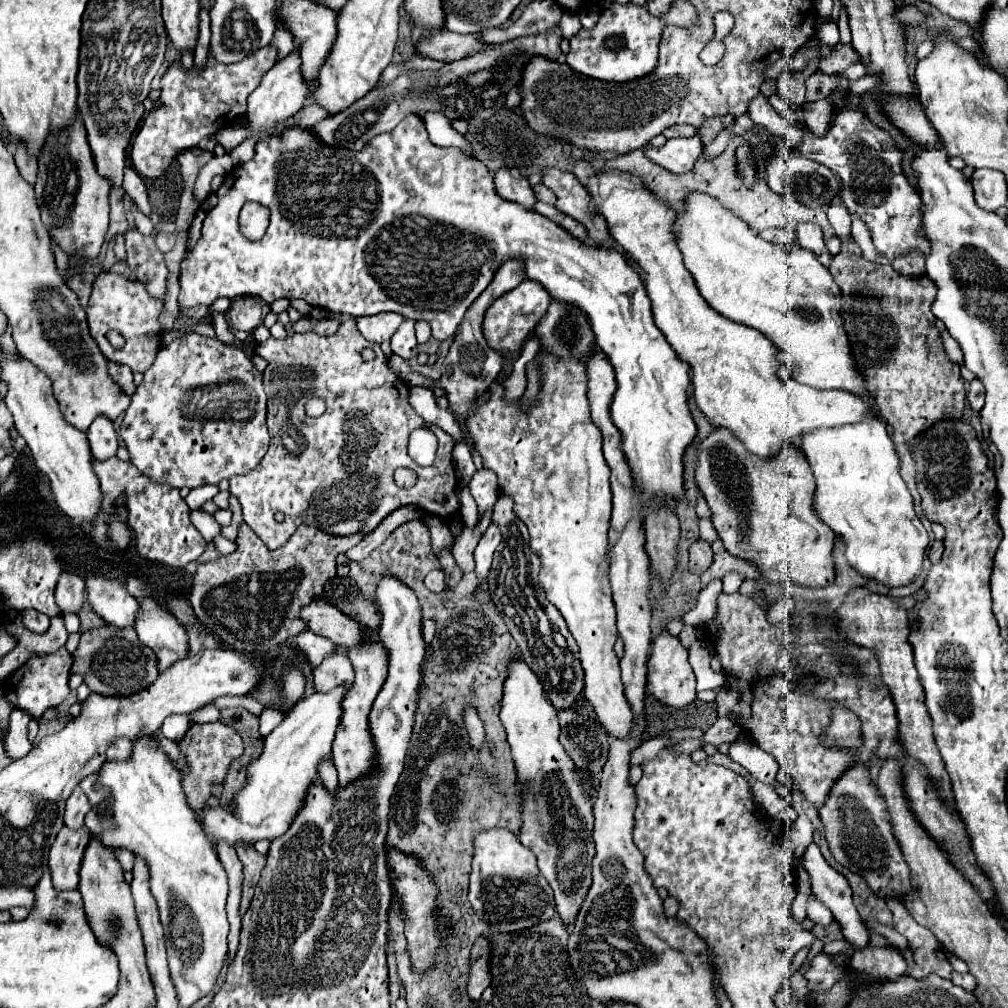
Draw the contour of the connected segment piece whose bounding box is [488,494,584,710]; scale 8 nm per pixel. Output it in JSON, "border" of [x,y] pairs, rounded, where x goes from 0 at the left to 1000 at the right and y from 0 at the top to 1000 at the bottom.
{"border":[[[500,490],[494,492],[488,514],[490,520],[494,520],[498,526],[498,538],[492,544],[490,558],[484,569],[486,593],[496,603],[500,617],[504,619],[504,625],[508,627],[510,635],[518,645],[520,657],[538,677],[540,687],[544,694],[550,698],[550,702],[552,704],[569,702],[571,694],[577,692],[579,685],[579,663],[575,661],[573,639],[567,633],[556,605],[548,597],[544,597],[540,585],[536,583],[534,577],[536,556],[526,546],[524,524],[518,520],[516,514],[512,514],[512,510],[508,508],[508,496],[504,496],[504,492]]]}

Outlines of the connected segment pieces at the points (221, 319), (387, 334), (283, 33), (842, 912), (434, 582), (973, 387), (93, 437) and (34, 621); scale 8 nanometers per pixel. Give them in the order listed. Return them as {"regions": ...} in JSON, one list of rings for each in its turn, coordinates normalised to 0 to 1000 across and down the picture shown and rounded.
{"regions":[[[[211,310],[211,311],[210,311],[210,313],[211,313],[211,315],[212,315],[212,321],[211,321],[211,324],[213,324],[213,330],[214,330],[214,332],[215,332],[215,335],[216,335],[218,338],[220,338],[220,339],[230,341],[230,342],[232,342],[232,343],[236,344],[236,345],[237,345],[237,346],[239,346],[239,347],[243,347],[243,344],[244,344],[244,343],[243,343],[241,340],[237,341],[236,343],[235,343],[235,342],[233,342],[233,339],[232,339],[232,334],[233,334],[233,333],[232,333],[231,329],[230,329],[230,328],[228,327],[228,325],[227,325],[227,322],[226,322],[226,320],[225,320],[224,316],[223,316],[223,313],[222,313],[222,312],[220,312],[220,311]]],[[[381,310],[373,313],[361,313],[353,317],[353,323],[363,333],[363,337],[377,341],[381,337],[387,337],[399,319],[401,319],[401,313],[391,312],[391,310]]],[[[276,28],[276,30],[274,30],[270,44],[276,48],[276,56],[278,56],[278,58],[286,56],[286,54],[292,50],[292,40],[290,40],[290,34],[288,34],[284,28]]],[[[804,837],[804,839],[800,841],[796,853],[798,853],[800,863],[804,865],[804,871],[806,871],[806,889],[808,889],[810,893],[813,893],[817,899],[823,901],[823,905],[827,907],[827,913],[833,917],[833,925],[837,927],[837,933],[839,933],[847,942],[861,938],[861,937],[863,937],[863,925],[861,925],[857,913],[853,911],[851,903],[847,901],[845,883],[843,883],[843,879],[841,879],[841,873],[839,873],[833,865],[829,865],[829,863],[817,853],[817,849],[813,847],[813,841],[812,841],[810,837]]],[[[429,565],[429,567],[421,573],[421,579],[423,579],[423,583],[425,583],[427,587],[433,587],[433,589],[440,587],[440,585],[442,585],[442,581],[440,581],[440,567],[438,567],[438,565]]],[[[964,377],[962,379],[962,387],[960,387],[960,399],[964,403],[966,409],[972,409],[976,403],[976,383],[972,381],[972,377]]],[[[99,413],[95,415],[89,425],[87,425],[87,437],[89,437],[89,446],[91,446],[91,454],[93,456],[107,456],[111,452],[115,452],[117,446],[117,431],[113,421]]],[[[34,605],[22,607],[22,617],[24,617],[24,621],[26,621],[28,625],[38,627],[38,629],[46,627],[48,621],[50,621],[50,613],[44,611],[44,609],[40,609],[40,607],[34,607]]]]}

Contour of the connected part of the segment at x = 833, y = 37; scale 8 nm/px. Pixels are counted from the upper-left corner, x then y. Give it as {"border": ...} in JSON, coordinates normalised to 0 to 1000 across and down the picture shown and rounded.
{"border":[[[823,22],[823,24],[815,24],[813,26],[813,32],[812,32],[815,44],[823,44],[823,46],[829,46],[831,44],[831,26],[829,22]]]}

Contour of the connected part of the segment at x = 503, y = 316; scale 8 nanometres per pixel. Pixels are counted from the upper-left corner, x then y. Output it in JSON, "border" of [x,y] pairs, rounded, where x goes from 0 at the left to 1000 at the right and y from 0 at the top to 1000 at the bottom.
{"border":[[[520,278],[514,286],[510,286],[508,290],[502,290],[500,294],[492,296],[486,304],[484,310],[480,310],[480,317],[478,317],[478,329],[480,335],[484,339],[486,345],[490,345],[492,349],[496,349],[498,353],[506,353],[506,357],[514,357],[520,339],[524,337],[524,333],[530,329],[532,321],[536,319],[536,315],[542,312],[546,304],[546,294],[544,288],[540,288],[536,282],[532,282],[530,278]]]}

